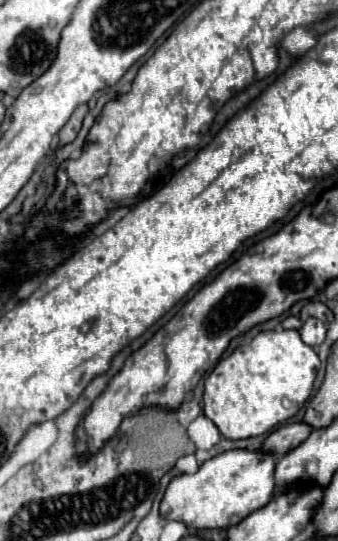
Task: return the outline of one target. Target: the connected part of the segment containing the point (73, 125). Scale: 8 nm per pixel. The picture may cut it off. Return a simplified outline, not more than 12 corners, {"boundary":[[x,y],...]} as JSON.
{"boundary":[[87,104],[77,106],[59,130],[59,146],[75,140],[87,114]]}

